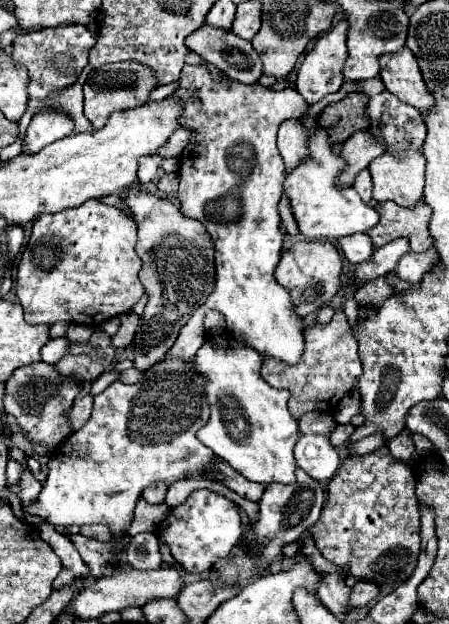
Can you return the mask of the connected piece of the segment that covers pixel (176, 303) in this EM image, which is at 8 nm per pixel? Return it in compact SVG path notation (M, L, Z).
M129 189L123 199L139 225L137 253L143 259L139 279L149 295L143 325L137 329L133 361L135 369L145 371L167 355L181 327L211 295L215 287L215 249L207 229L199 221L183 217L179 207L175 207L171 201L137 189Z

